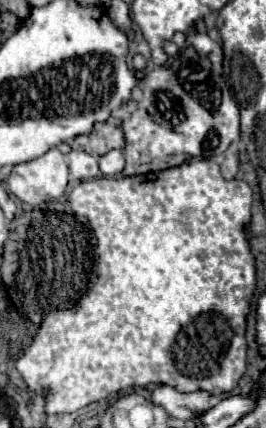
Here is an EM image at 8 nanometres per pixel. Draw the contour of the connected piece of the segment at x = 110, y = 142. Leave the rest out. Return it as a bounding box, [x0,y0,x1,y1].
[70,122,124,156]

